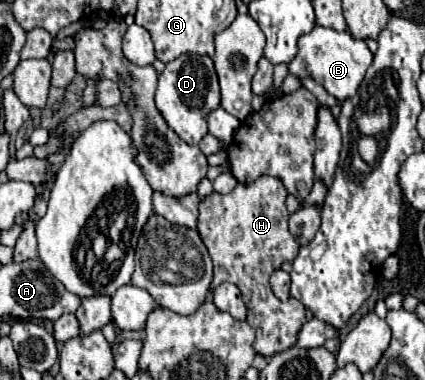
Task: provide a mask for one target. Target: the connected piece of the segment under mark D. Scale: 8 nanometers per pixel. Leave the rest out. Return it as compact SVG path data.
M181 55L167 63L165 71L159 75L159 85L155 93L155 103L157 109L161 111L165 123L189 145L197 145L205 135L207 135L207 117L205 113L211 113L213 109L219 107L221 93L219 93L219 83L217 83L217 73L213 67L213 59L209 55Z

